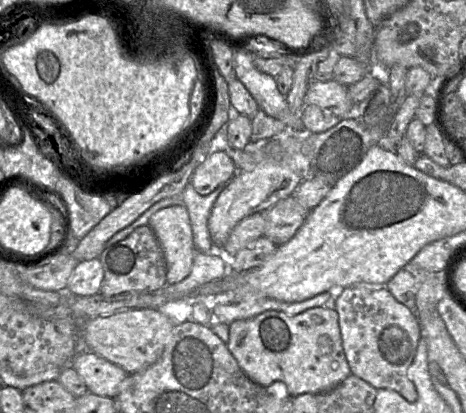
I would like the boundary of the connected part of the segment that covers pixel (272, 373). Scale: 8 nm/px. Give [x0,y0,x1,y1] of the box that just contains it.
[227,307,351,397]

